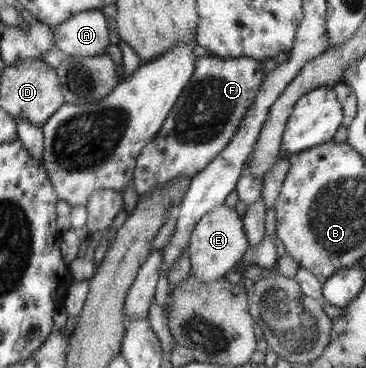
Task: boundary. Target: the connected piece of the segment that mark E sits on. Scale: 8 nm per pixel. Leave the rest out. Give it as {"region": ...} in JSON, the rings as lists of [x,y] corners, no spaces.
{"region":[[[219,205],[204,215],[195,226],[188,243],[189,272],[201,283],[209,283],[223,277],[227,271],[231,271],[249,247],[243,229],[242,218],[229,206]]]}

